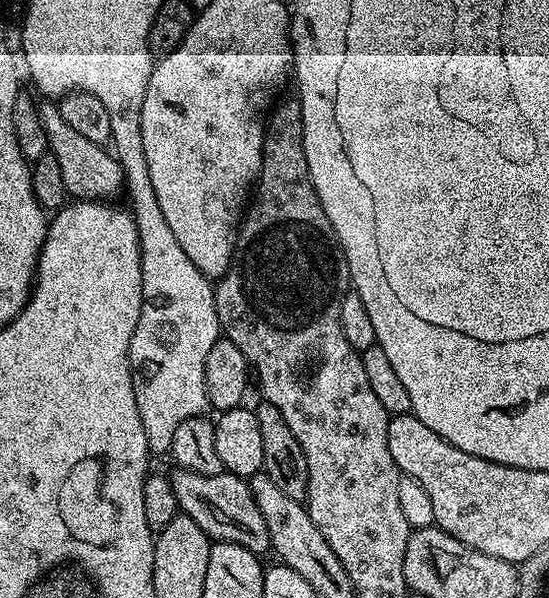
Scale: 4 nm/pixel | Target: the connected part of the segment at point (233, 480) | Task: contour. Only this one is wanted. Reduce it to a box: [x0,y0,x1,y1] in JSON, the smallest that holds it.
[170,468,271,556]

